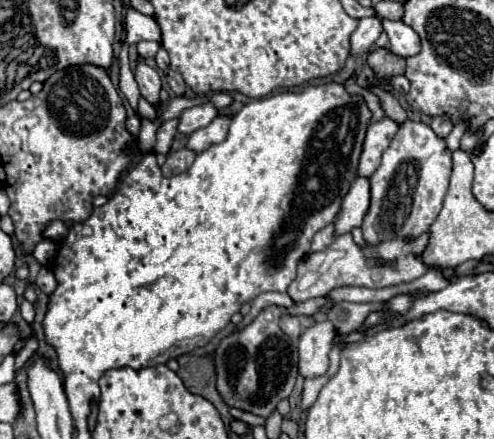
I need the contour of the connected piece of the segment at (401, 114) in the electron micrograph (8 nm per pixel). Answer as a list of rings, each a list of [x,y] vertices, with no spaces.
[[[369,85],[369,91],[379,97],[381,107],[383,107],[383,111],[385,111],[385,117],[393,119],[397,125],[401,125],[401,123],[407,119],[405,109],[399,105],[399,101],[397,101],[391,93],[387,93],[387,91],[383,91],[381,87],[375,87],[375,85]]]

